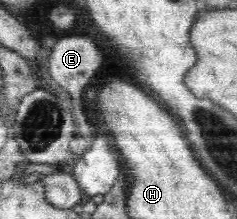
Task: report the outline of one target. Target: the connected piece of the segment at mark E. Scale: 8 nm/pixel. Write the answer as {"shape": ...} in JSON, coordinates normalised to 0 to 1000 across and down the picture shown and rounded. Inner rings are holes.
{"shape":[[[253,169],[190,247],[190,274],[219,365],[304,429],[300,447],[329,447],[430,301],[430,237],[380,169]]]}

